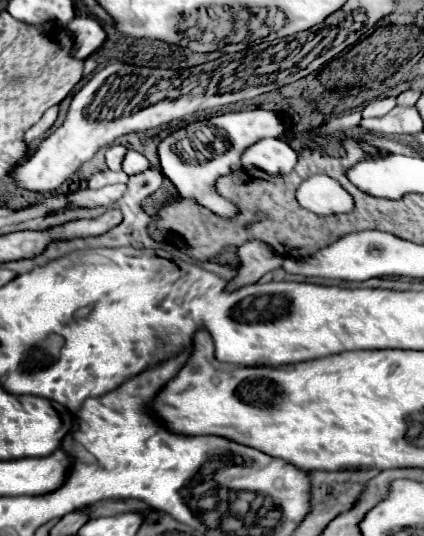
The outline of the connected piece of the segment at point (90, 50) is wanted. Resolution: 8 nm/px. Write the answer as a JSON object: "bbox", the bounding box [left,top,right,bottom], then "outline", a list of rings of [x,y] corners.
{"bbox":[68,18,106,60],"outline":[[[74,18],[68,24],[68,30],[74,36],[74,50],[72,56],[86,60],[90,54],[94,54],[104,42],[106,42],[106,32],[100,22],[94,18]]]}

